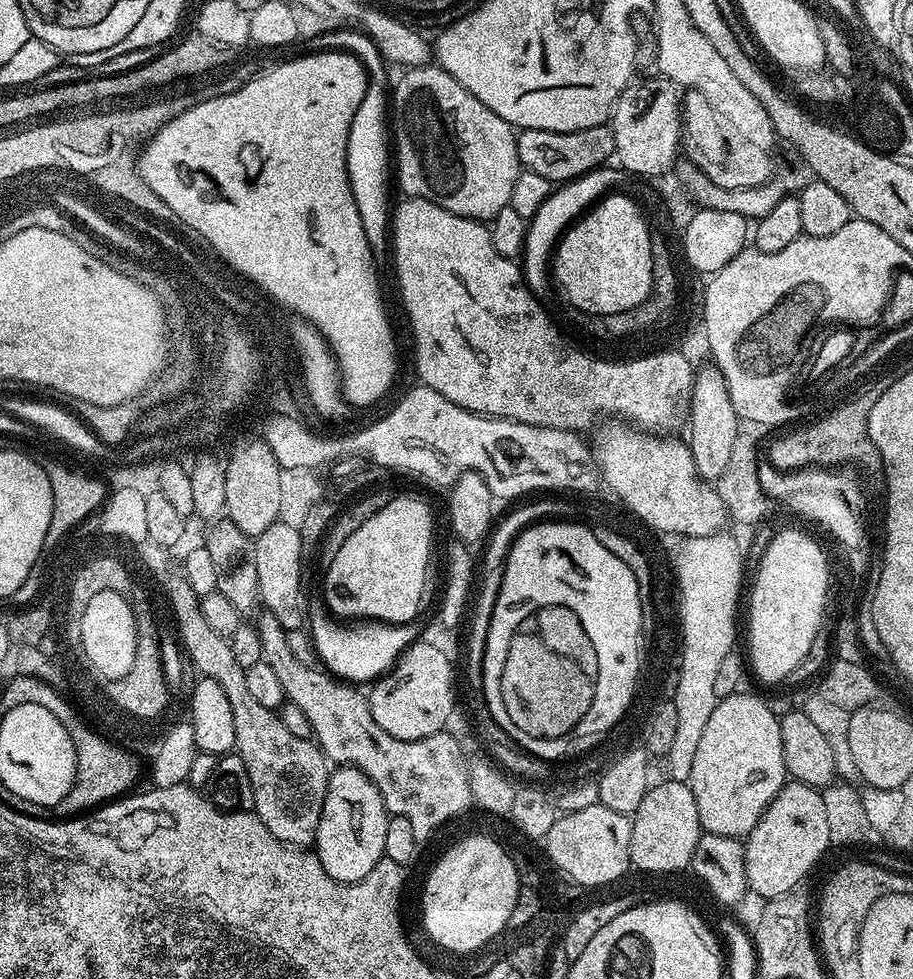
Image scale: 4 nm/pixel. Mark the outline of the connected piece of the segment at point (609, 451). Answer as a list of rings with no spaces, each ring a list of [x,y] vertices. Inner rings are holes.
[[[644,438],[648,440],[608,440],[594,452],[594,459],[602,473],[602,480],[608,483],[607,491],[611,495],[623,498],[631,503],[636,512],[646,520],[651,520],[660,534],[673,532],[673,537],[712,536],[729,523],[729,514],[723,505],[723,495],[716,493],[711,483],[704,480],[694,466],[692,451],[680,438]]]

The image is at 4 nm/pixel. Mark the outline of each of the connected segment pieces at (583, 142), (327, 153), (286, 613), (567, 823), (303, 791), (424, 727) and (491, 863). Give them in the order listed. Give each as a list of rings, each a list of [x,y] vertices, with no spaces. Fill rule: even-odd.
[[[607,123],[573,132],[547,132],[526,128],[517,135],[516,145],[521,169],[542,174],[542,178],[553,182],[577,180],[587,172],[605,167],[613,159],[616,151],[614,134]]]
[[[328,50],[317,56],[304,56],[301,60],[288,60],[268,73],[256,75],[232,93],[224,93],[220,97],[210,98],[200,104],[193,105],[178,114],[168,123],[153,133],[146,143],[148,155],[142,158],[142,171],[149,186],[155,187],[156,193],[164,196],[171,205],[175,219],[186,227],[193,228],[199,239],[208,244],[209,249],[221,255],[225,264],[251,281],[261,293],[273,296],[285,309],[290,306],[301,308],[307,316],[313,316],[316,324],[324,327],[327,340],[333,340],[340,352],[340,360],[349,371],[346,376],[349,395],[356,403],[372,406],[372,396],[383,401],[392,388],[392,361],[396,354],[392,349],[396,340],[392,337],[392,328],[388,325],[388,316],[384,313],[384,300],[380,297],[380,284],[376,281],[376,264],[372,261],[373,241],[366,238],[366,230],[362,222],[362,214],[358,214],[358,206],[354,202],[354,194],[348,177],[348,139],[350,126],[354,122],[354,114],[358,114],[358,106],[362,106],[362,98],[368,92],[368,73],[363,64],[355,56],[344,50]]]
[[[277,522],[260,536],[255,537],[256,561],[258,562],[258,590],[260,604],[278,618],[282,627],[289,630],[304,628],[306,624],[306,599],[304,600],[304,564],[300,559],[305,555],[305,549],[297,548],[296,534],[292,527],[283,522]]]
[[[602,803],[595,804],[583,810],[557,815],[554,826],[550,826],[550,834],[546,838],[546,856],[557,869],[569,873],[576,886],[612,886],[621,879],[620,875],[624,871],[629,871],[631,833],[632,822],[625,813],[610,810],[610,806]]]
[[[187,580],[174,591],[176,610],[180,611],[180,644],[194,667],[203,678],[214,678],[230,701],[234,714],[235,751],[245,764],[247,778],[252,787],[252,808],[256,817],[283,844],[308,846],[315,841],[318,822],[322,818],[322,806],[326,798],[326,786],[330,775],[330,761],[319,744],[311,739],[303,740],[286,730],[281,718],[273,709],[262,706],[252,697],[246,686],[244,668],[234,659],[229,637],[218,634],[200,609],[201,597],[194,594]]]
[[[415,642],[405,649],[400,659],[391,669],[380,676],[371,685],[372,692],[367,693],[370,714],[374,714],[374,722],[386,730],[386,734],[394,734],[399,740],[417,740],[426,738],[435,732],[443,732],[449,727],[448,719],[452,716],[454,705],[454,664],[448,661],[448,656],[436,644]]]
[[[468,836],[445,850],[444,857],[433,866],[424,884],[424,928],[429,938],[448,952],[476,952],[491,944],[506,926],[520,891],[513,853],[508,853],[498,841],[488,836]]]

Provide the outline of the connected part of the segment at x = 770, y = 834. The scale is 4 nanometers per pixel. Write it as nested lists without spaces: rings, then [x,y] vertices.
[[[785,783],[744,840],[749,889],[760,898],[786,894],[803,881],[800,879],[823,858],[831,844],[821,793],[808,784]]]

